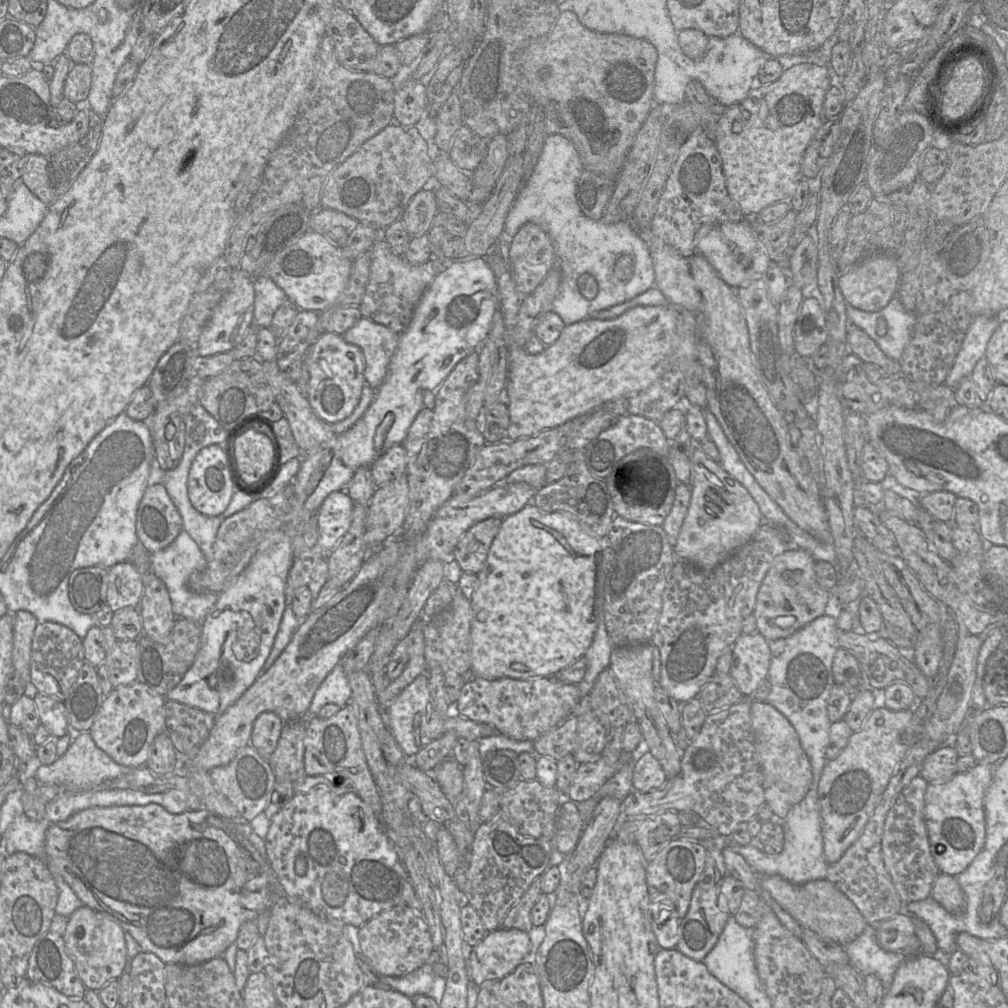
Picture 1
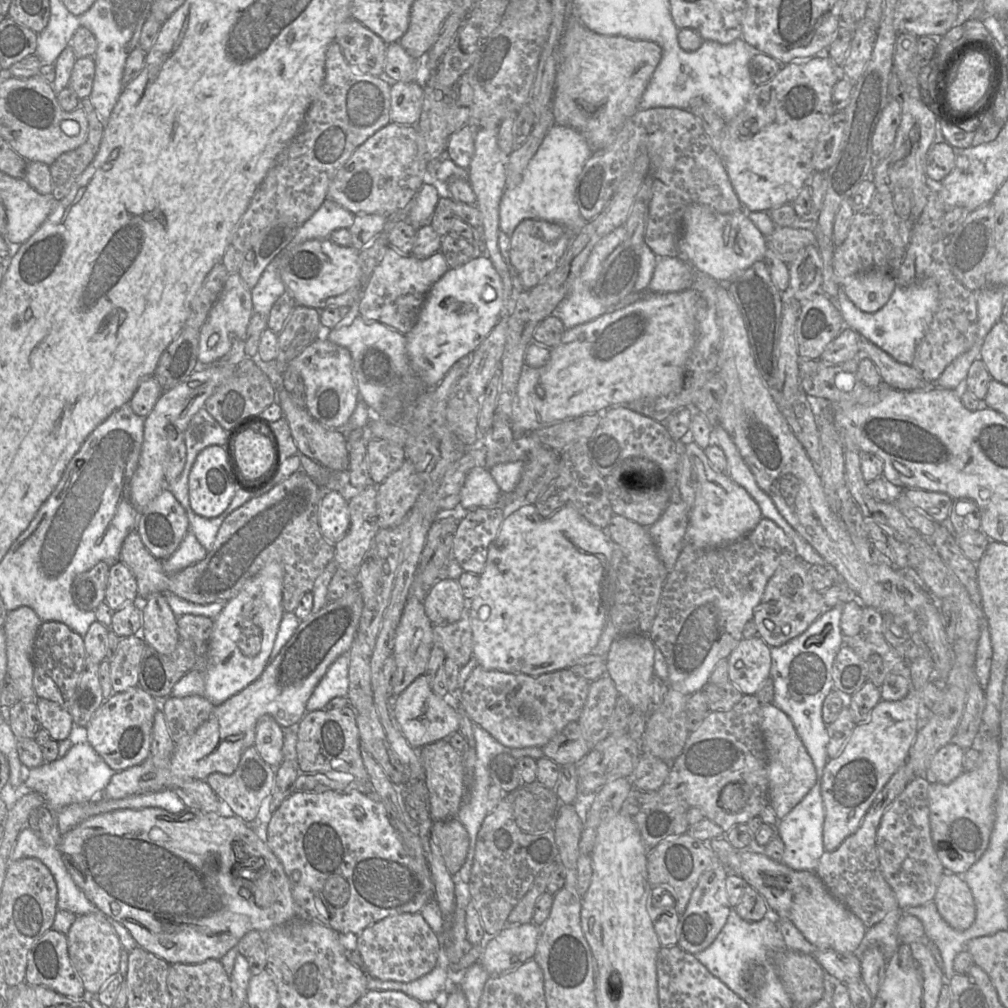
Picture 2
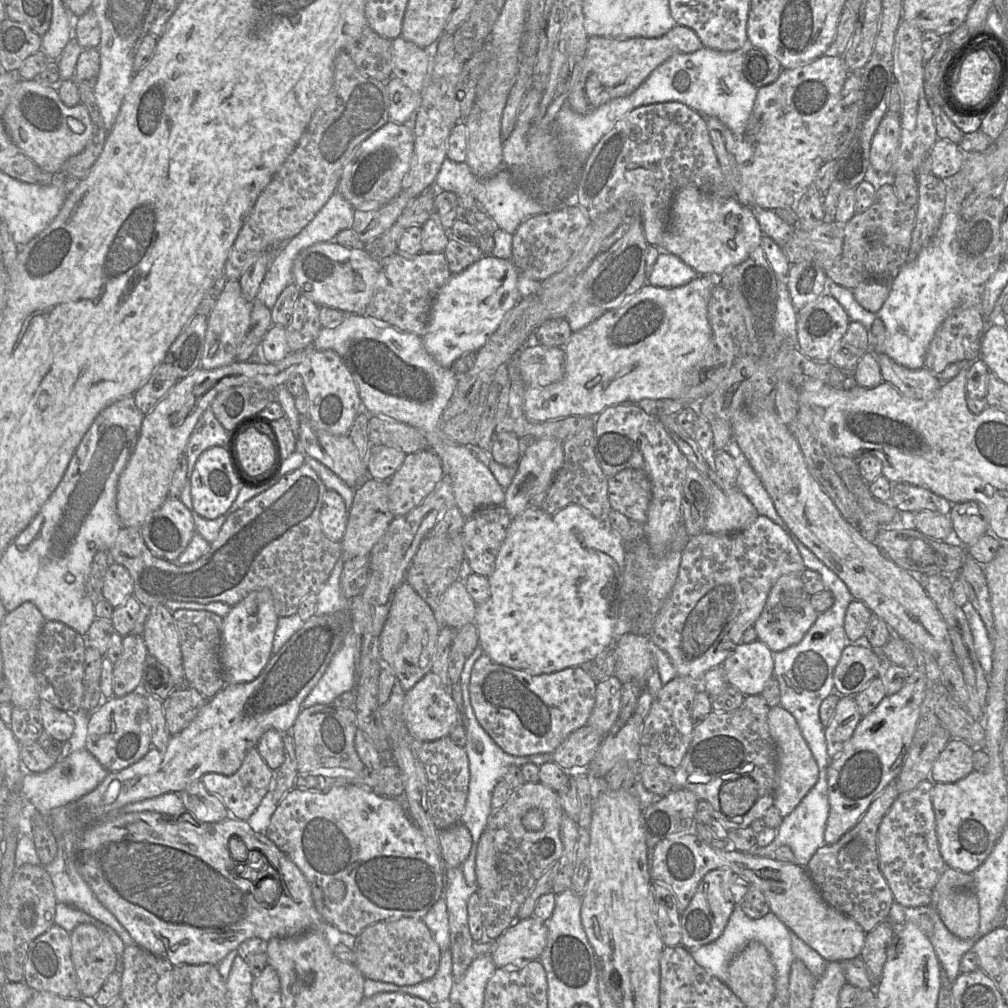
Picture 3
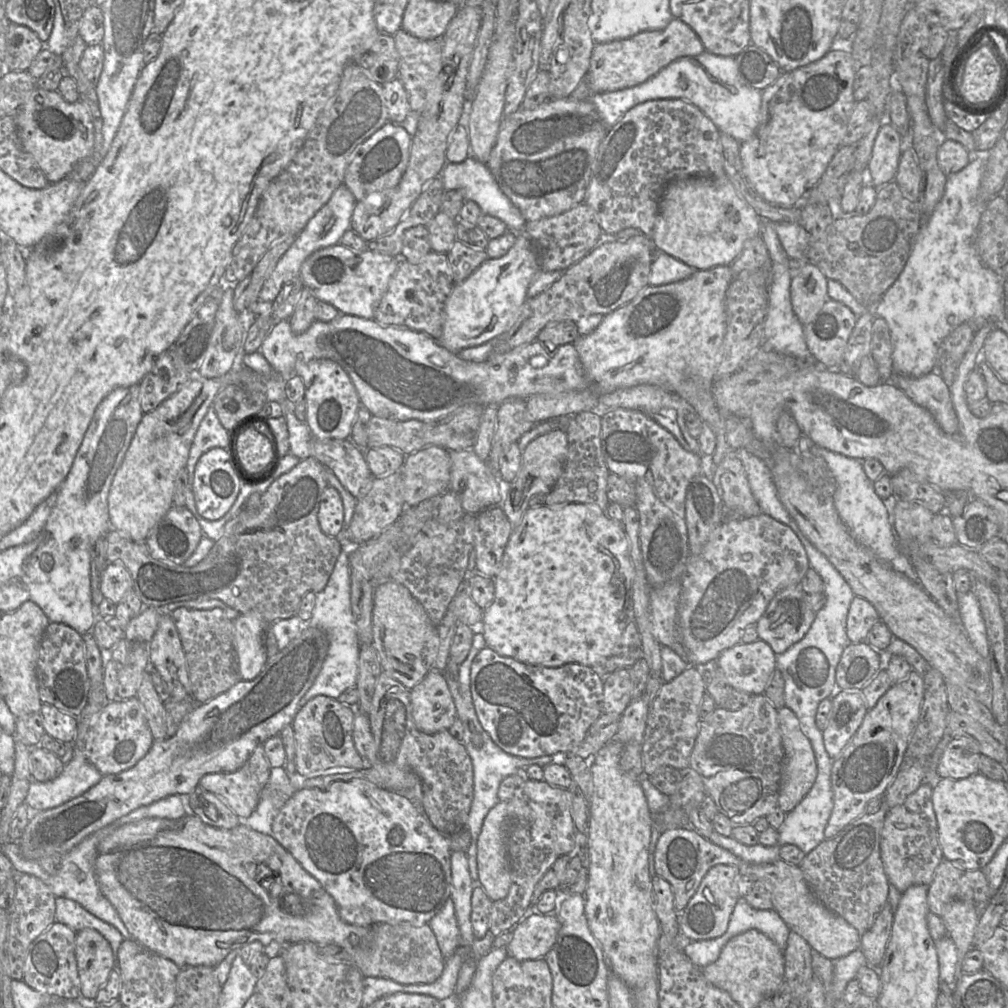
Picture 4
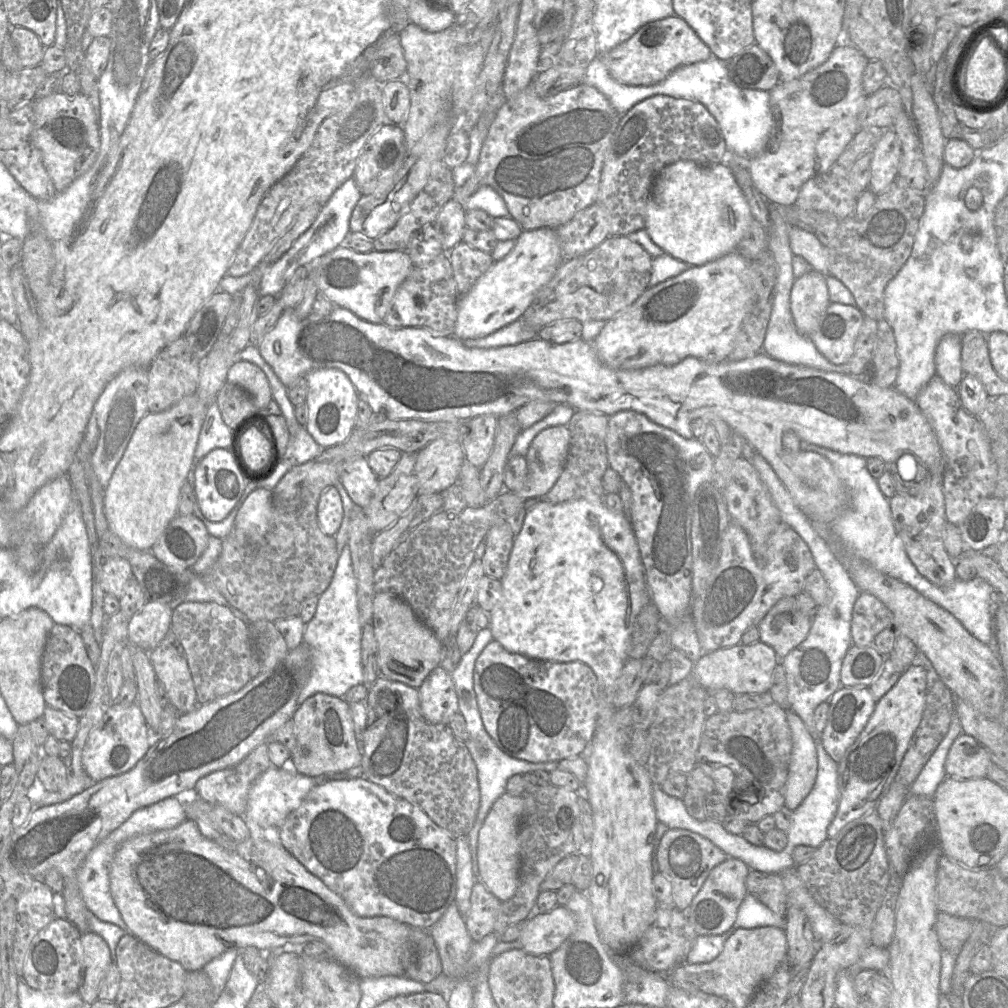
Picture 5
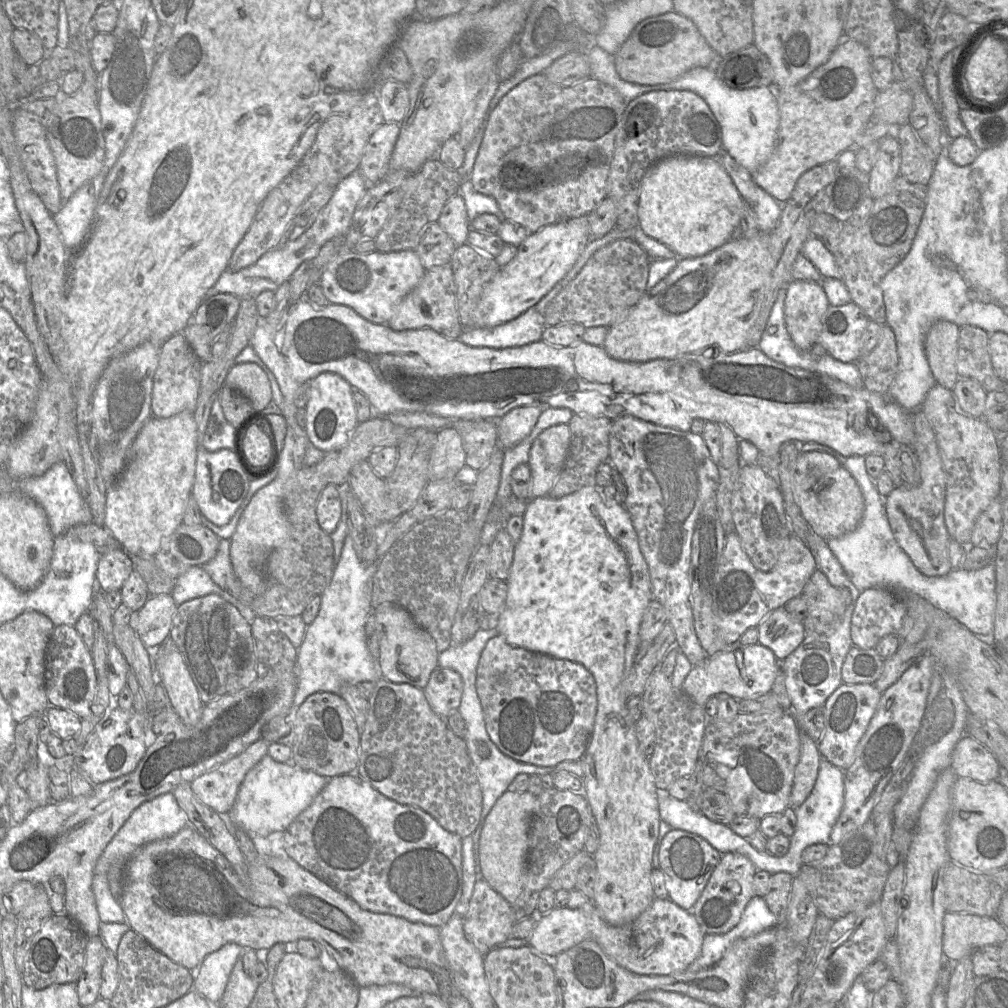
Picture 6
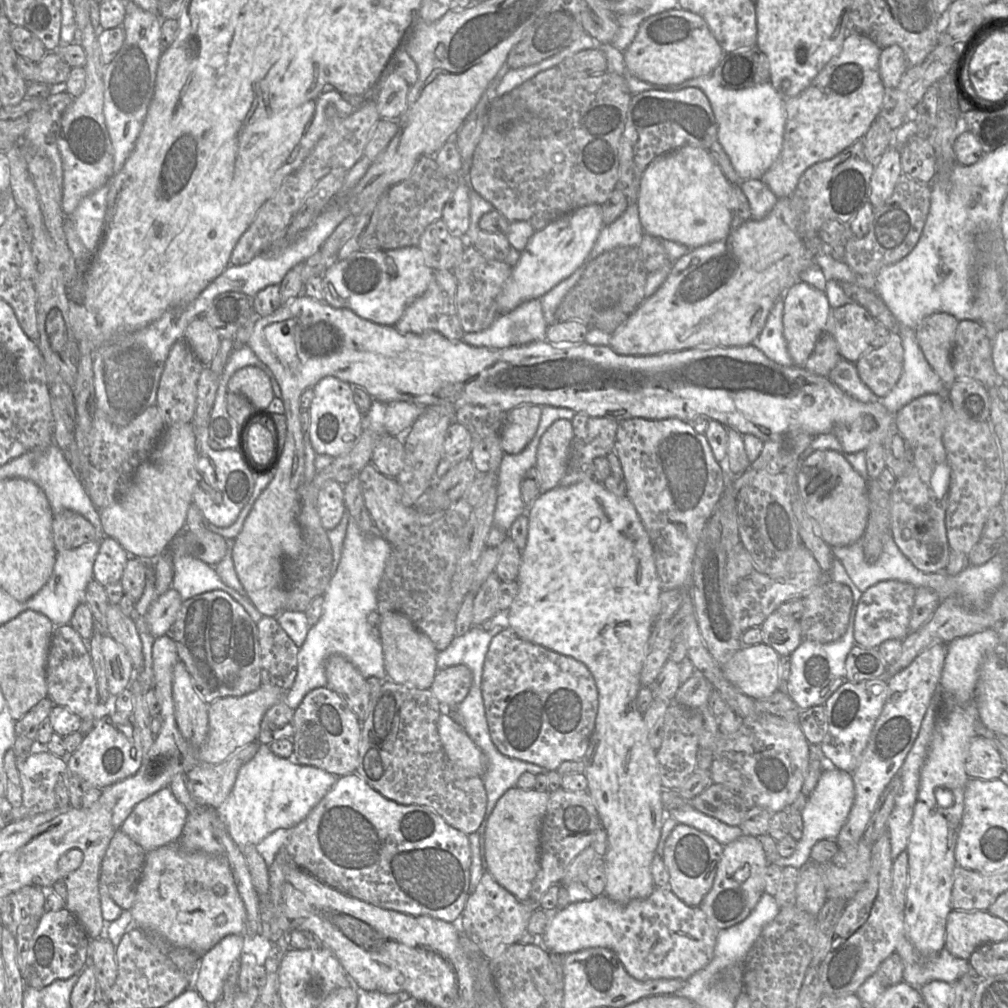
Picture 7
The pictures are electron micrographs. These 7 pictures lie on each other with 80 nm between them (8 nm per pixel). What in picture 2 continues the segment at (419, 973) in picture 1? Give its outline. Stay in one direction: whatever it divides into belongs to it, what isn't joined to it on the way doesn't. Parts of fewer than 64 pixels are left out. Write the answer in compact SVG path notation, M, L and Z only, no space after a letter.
M440 941L436 966L426 975L407 983L369 978L367 989L403 992L423 1004L428 1003L434 1001L441 991L450 991L449 967L446 949Z

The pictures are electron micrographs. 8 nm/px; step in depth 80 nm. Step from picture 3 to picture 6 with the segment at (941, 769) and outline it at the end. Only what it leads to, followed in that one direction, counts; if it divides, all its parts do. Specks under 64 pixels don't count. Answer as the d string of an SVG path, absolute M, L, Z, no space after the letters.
M967 733L954 746L950 767L958 777L979 782L997 780L1001 770L994 754Z

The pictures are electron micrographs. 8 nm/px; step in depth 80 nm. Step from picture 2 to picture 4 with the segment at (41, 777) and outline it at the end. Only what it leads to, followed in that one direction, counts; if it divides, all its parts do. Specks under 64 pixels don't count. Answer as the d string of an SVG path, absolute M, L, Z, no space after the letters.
M74 755L55 779L48 782L33 780L29 786L25 803L38 811L58 807L85 793L102 777L103 775L84 755Z

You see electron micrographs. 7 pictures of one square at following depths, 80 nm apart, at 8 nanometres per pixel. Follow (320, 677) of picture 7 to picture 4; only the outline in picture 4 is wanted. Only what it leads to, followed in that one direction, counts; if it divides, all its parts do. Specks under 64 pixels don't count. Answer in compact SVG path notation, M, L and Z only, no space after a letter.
M348 543L347 547L341 551L326 586L322 591L316 593L312 617L306 623L310 627L320 628L326 632L329 638L329 647L318 675L298 703L298 710L316 696L327 696L337 699L348 688L356 687L360 642L350 602L351 578L349 552L351 546L358 545L349 545Z

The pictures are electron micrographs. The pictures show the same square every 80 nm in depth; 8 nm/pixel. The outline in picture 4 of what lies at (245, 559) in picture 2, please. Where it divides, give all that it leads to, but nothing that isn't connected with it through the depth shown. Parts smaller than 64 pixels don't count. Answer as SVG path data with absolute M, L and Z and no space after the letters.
M314 457L301 460L261 494L258 510L243 509L227 522L223 536L214 543L207 556L193 567L160 561L150 554L145 542L135 542L115 529L107 534L107 560L122 563L128 569L133 590L144 606L163 607L174 602L217 599L240 614L257 612L268 624L291 618L297 615L306 593L318 593L324 589L343 550L339 539L325 535L318 523L321 496L328 486L326 469Z

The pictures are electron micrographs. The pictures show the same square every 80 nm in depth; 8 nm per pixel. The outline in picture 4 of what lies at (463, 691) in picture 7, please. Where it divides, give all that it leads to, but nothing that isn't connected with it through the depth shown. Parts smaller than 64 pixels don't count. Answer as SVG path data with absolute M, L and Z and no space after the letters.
M436 669L410 689L410 703L416 728L426 734L449 730L457 718L444 673Z

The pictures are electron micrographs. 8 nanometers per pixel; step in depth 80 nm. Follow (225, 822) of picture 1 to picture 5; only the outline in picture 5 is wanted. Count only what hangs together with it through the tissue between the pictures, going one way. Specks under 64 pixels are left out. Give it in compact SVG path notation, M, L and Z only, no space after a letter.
M189 819L174 828L140 834L123 842L116 851L111 865L110 892L130 933L161 955L180 963L187 972L202 970L208 962L230 949L243 949L249 946L254 946L259 950L275 949L287 943L295 945L304 945L308 942L322 943L330 948L334 960L347 967L360 979L405 975L414 958L414 947L411 941L413 927L386 916L359 917L355 915L341 896L311 874L282 845L249 837L236 843L234 849L227 850L203 836L197 825Z

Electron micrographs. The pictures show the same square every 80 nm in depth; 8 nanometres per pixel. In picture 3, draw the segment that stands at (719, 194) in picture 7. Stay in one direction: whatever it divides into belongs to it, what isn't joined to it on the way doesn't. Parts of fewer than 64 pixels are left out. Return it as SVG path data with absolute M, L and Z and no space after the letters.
M687 187L680 190L675 196L670 210L668 227L659 249L661 252L669 252L679 257L699 275L722 276L761 246L762 238L763 232L754 210L742 205L736 198L715 198L695 187Z

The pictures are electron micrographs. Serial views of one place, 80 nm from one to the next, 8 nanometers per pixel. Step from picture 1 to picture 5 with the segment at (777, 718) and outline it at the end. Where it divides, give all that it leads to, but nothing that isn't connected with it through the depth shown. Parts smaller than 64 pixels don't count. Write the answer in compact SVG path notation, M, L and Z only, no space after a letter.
M790 709L786 711L786 719L792 736L792 751L784 791L784 806L794 811L804 801L815 784L818 771L818 757L815 741L800 717Z

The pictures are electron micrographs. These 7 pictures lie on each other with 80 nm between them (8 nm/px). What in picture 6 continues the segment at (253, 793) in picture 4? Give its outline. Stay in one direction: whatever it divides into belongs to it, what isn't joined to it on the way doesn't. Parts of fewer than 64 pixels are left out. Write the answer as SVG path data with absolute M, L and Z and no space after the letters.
M258 739L239 755L193 780L192 792L214 811L228 814L245 775L267 754L268 746L268 742Z

